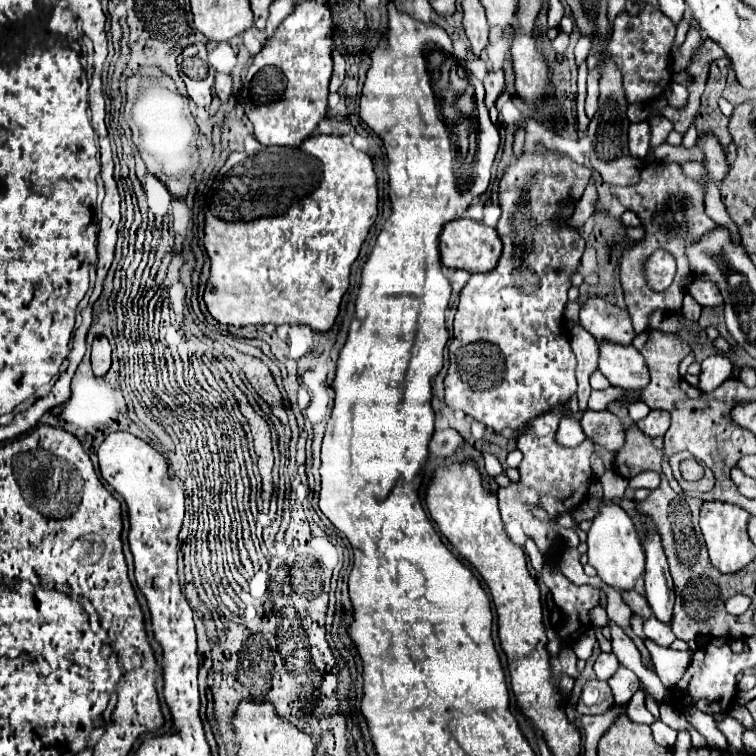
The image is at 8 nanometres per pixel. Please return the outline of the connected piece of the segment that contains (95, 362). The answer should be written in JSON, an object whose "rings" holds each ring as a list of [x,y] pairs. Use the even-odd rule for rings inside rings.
{"rings":[[[104,336],[94,338],[92,342],[92,370],[94,376],[104,376],[110,370],[110,344]]]}

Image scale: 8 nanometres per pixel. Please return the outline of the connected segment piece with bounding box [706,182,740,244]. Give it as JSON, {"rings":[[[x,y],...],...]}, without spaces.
{"rings":[[[708,182],[708,188],[706,188],[706,214],[716,220],[720,226],[728,226],[730,228],[730,236],[732,236],[732,242],[734,244],[740,244],[740,234],[738,234],[738,228],[734,224],[734,220],[730,218],[730,214],[726,212],[726,206],[722,204],[720,200],[720,190],[718,190],[718,184],[710,184]]]}

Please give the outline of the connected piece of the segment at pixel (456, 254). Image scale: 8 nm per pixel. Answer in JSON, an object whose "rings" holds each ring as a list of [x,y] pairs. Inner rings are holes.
{"rings":[[[468,218],[452,220],[444,226],[442,236],[440,236],[440,254],[442,254],[442,264],[448,268],[460,268],[470,274],[474,272],[490,272],[496,268],[498,258],[502,252],[502,240],[492,226],[484,226],[482,222],[474,222]]]}

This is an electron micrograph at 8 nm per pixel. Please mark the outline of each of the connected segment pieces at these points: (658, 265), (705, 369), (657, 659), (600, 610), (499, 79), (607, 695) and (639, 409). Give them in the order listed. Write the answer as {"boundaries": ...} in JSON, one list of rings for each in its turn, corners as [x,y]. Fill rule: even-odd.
{"boundaries":[[[[656,250],[652,252],[652,256],[648,256],[648,260],[644,260],[644,276],[648,286],[654,292],[662,292],[666,290],[676,274],[676,260],[670,252],[666,250]]],[[[712,354],[702,362],[702,374],[700,374],[700,384],[698,388],[702,392],[716,390],[732,372],[732,362],[724,354]]],[[[644,640],[644,644],[652,654],[652,662],[654,662],[656,674],[660,676],[660,682],[664,684],[666,690],[674,690],[674,686],[684,676],[690,664],[690,652],[676,652],[672,648],[662,648],[652,640]]],[[[600,604],[597,605],[590,611],[590,620],[593,626],[601,628],[605,627],[608,622],[608,616],[605,608],[603,608]]],[[[492,70],[484,76],[484,88],[486,88],[486,106],[492,108],[500,90],[504,86],[504,72],[502,70]]],[[[588,680],[582,688],[582,696],[576,704],[578,714],[604,714],[614,706],[612,690],[602,680]]],[[[632,402],[632,404],[628,404],[628,412],[630,412],[632,420],[640,420],[650,412],[650,408],[644,402]]]]}

